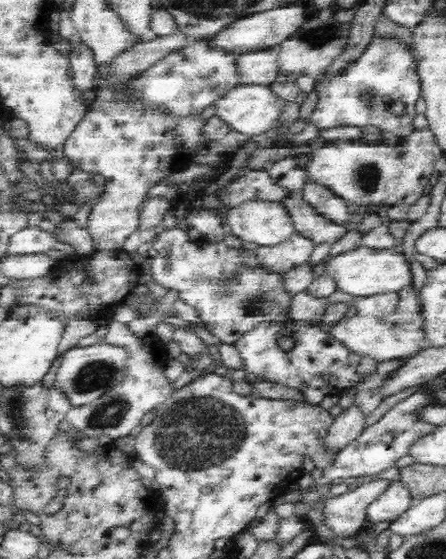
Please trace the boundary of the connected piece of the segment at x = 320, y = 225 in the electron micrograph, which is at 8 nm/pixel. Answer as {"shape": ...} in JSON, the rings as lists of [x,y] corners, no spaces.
{"shape":[[[285,190],[279,198],[281,205],[288,211],[296,232],[307,236],[314,243],[335,242],[346,233],[346,228],[338,226],[319,213],[302,195]]]}

